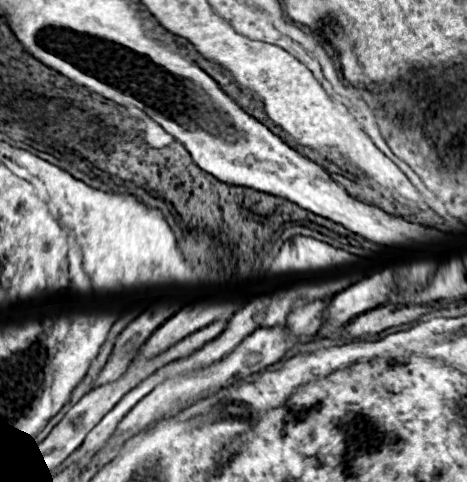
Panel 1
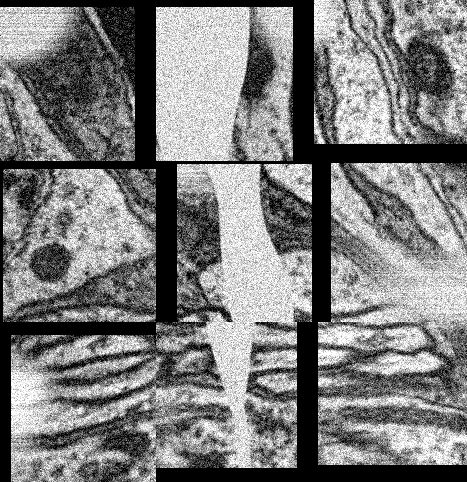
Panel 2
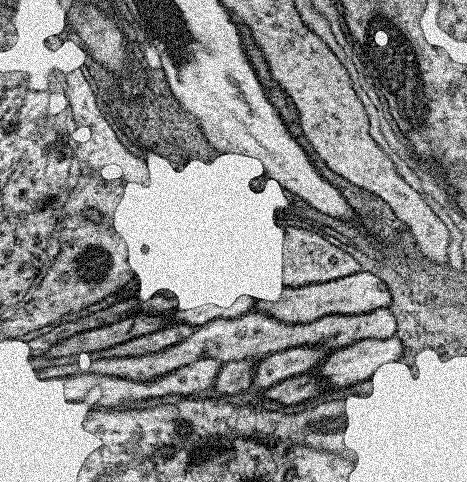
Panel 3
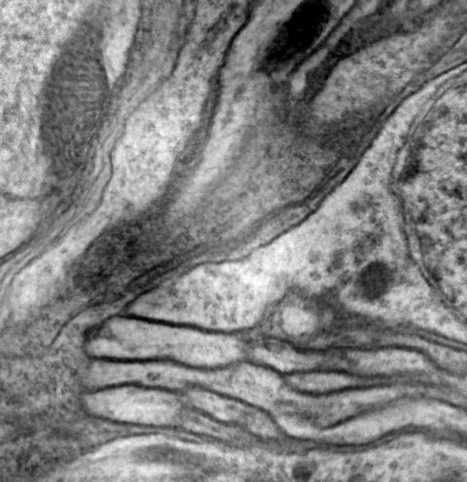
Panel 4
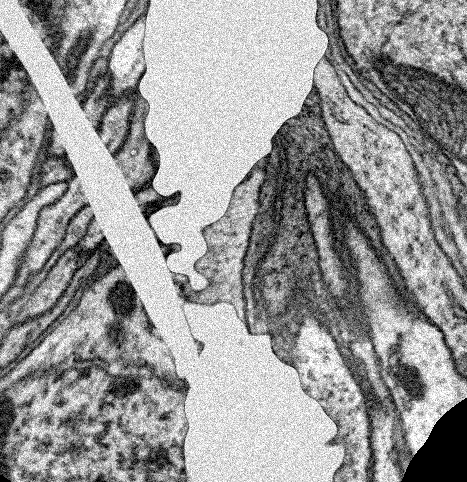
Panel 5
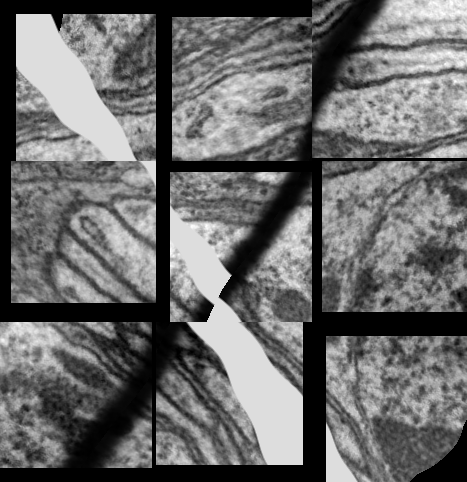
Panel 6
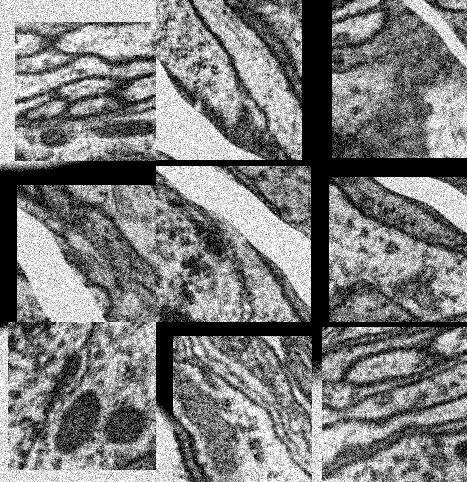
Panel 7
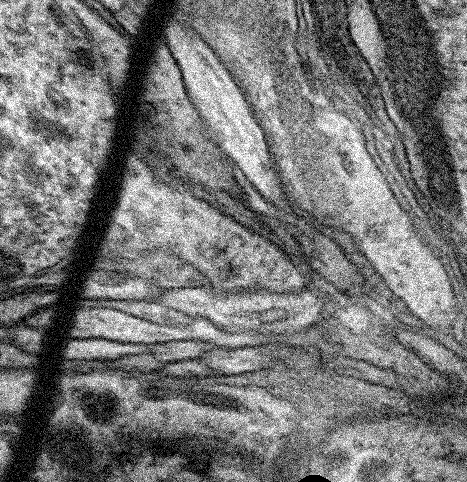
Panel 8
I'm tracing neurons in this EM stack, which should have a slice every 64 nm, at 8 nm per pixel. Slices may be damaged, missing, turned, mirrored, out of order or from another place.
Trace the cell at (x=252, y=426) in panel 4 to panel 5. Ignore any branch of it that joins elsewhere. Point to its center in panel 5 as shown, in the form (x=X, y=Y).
(x=58, y=169)

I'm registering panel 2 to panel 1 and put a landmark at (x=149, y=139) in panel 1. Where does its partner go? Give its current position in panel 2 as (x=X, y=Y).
(x=114, y=115)

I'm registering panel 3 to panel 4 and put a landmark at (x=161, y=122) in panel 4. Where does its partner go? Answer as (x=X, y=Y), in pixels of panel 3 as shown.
(x=313, y=80)

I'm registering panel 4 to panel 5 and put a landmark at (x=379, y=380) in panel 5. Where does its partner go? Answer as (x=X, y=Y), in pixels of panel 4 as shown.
(x=318, y=51)

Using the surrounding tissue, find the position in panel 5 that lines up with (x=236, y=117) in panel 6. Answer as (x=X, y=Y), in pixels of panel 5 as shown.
(x=360, y=146)

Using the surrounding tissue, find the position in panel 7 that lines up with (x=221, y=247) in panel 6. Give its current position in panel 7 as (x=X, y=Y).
(x=453, y=277)

